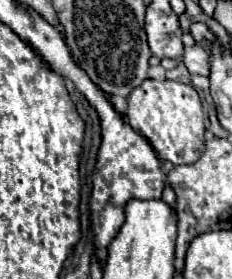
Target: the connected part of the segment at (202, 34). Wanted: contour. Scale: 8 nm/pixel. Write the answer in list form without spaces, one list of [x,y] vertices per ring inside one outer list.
[[[190,24],[190,34],[196,40],[196,44],[200,44],[202,40],[212,40],[212,32],[206,28],[206,24]]]

